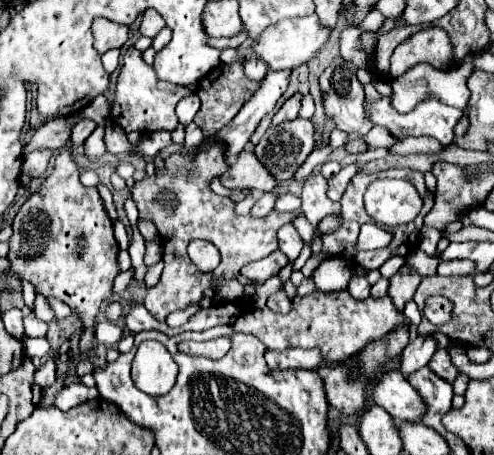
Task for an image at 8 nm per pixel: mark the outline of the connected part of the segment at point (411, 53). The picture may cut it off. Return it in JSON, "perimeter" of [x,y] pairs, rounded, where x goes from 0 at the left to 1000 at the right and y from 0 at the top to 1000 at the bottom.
{"perimeter":[[[858,62],[842,70],[826,92],[810,97],[789,127],[789,167],[806,171],[842,141],[874,141],[879,149],[907,154],[919,141],[915,92],[895,62]]]}

